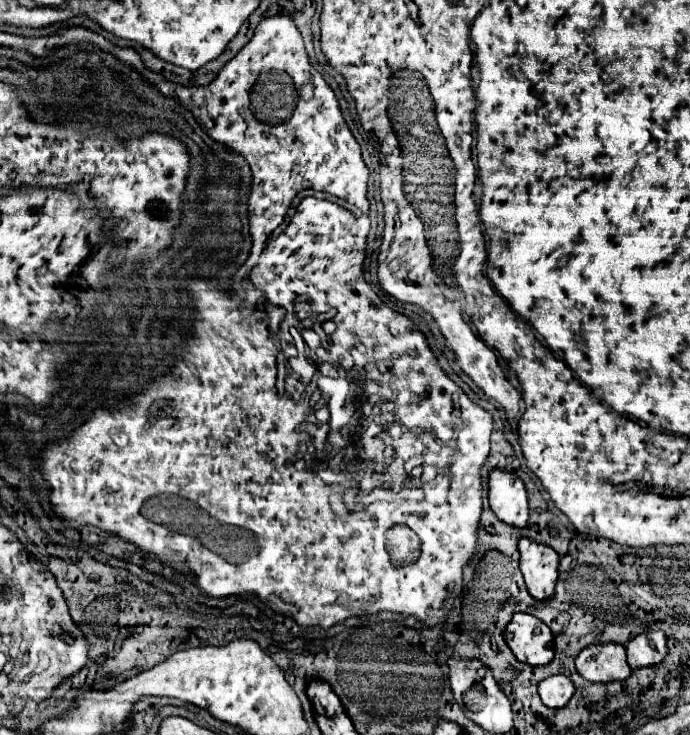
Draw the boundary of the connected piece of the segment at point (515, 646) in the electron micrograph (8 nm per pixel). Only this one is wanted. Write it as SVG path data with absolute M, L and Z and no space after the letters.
M514 614L504 640L514 656L530 666L542 666L554 658L554 634L532 614Z

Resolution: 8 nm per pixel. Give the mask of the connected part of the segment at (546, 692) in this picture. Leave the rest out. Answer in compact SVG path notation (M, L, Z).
M556 674L538 684L538 694L548 708L562 708L572 698L574 684L566 676Z

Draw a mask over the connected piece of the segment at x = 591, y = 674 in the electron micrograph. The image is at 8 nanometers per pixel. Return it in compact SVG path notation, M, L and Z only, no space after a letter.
M596 644L584 648L576 658L576 670L582 678L598 684L626 680L632 674L626 664L626 648L620 644Z

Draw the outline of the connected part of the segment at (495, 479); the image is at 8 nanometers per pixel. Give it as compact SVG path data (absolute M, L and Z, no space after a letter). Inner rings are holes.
M492 470L488 480L488 500L492 512L508 526L528 526L528 494L524 482L504 470Z

